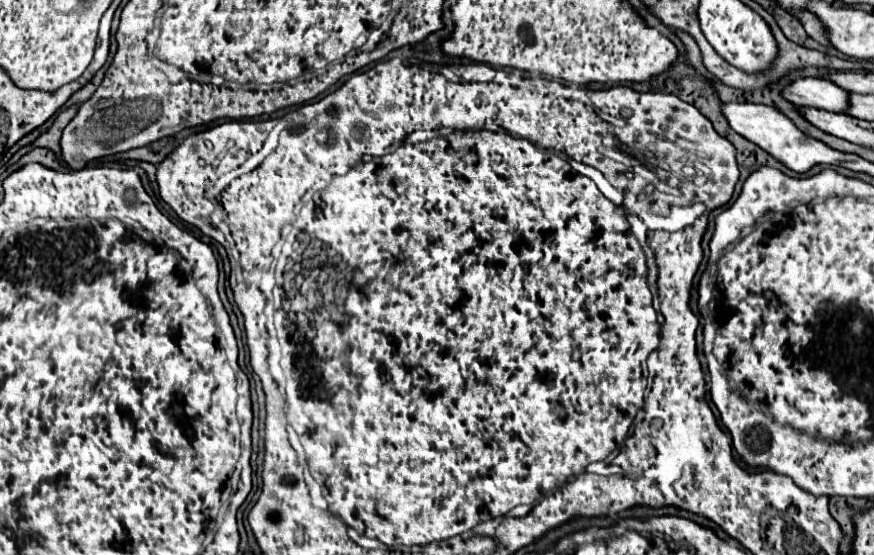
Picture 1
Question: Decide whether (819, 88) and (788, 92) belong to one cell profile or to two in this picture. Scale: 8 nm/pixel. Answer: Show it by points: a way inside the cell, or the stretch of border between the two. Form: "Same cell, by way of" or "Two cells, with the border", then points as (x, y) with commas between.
Same cell, by way of (804, 88)

